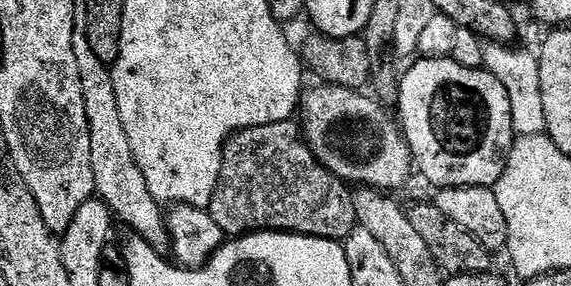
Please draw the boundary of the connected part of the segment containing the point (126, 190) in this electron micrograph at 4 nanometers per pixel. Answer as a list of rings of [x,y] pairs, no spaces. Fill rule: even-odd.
[[[88,47],[76,48],[76,61],[88,114],[89,134],[92,135],[92,173],[97,196],[117,220],[119,217],[124,224],[131,225],[137,236],[144,238],[156,252],[165,254],[171,248],[170,230],[166,227],[163,206],[150,193],[148,183],[132,155],[131,143],[120,119],[119,103],[116,102],[113,72]]]

